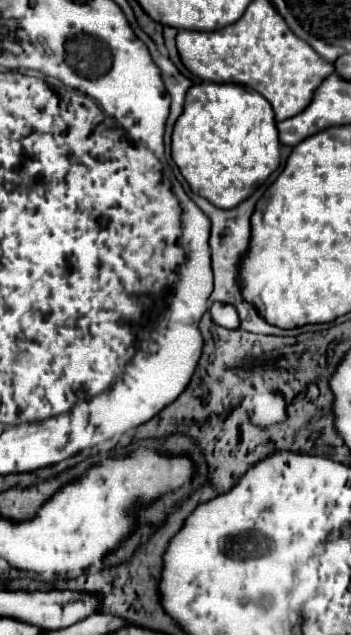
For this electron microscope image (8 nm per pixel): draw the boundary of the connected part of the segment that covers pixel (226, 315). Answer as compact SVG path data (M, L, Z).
M212 303L210 307L210 317L214 323L218 323L220 327L224 329L236 329L240 323L238 323L238 313L234 311L234 307L226 305L226 303Z

